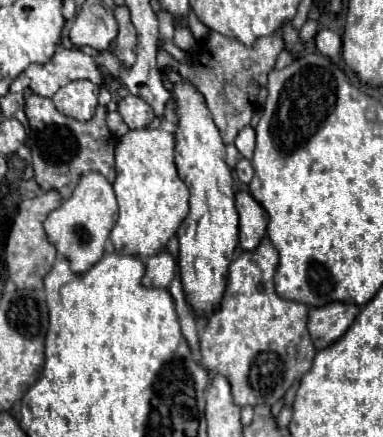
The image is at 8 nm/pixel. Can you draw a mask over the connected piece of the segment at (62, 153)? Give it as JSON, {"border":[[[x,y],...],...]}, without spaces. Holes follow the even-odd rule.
{"border":[[[29,94],[25,102],[25,114],[31,130],[37,132],[35,136],[37,148],[33,148],[33,168],[35,168],[35,180],[43,190],[57,190],[67,200],[71,196],[71,190],[77,186],[79,176],[85,172],[101,172],[103,176],[107,176],[109,182],[115,180],[115,170],[111,168],[113,162],[111,140],[115,150],[115,136],[111,136],[105,124],[107,110],[103,106],[97,106],[97,114],[93,120],[77,122],[61,114],[51,98]],[[103,138],[105,138],[105,148],[103,148]]]}

